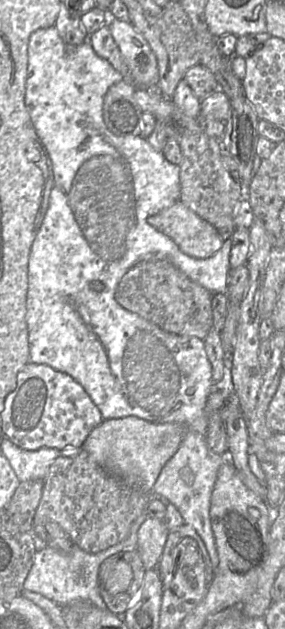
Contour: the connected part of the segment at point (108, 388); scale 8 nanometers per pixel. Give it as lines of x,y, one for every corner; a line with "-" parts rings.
53,25
48,28
35,30
28,42
28,68
26,78
25,106
29,113
32,125
43,144
46,153
51,161
54,185
50,193
49,205
42,221
42,224
34,238
31,246
28,263
28,293
27,293
27,312
26,320
29,339
29,362
35,364
45,364
53,369
66,373
76,380
87,392
93,403
97,406
103,420
117,419
127,416
135,416
155,423
176,423
186,427
186,434
176,451
176,453
163,466
153,487
153,495
159,496
164,501
173,504
176,508
175,499
195,496
193,494
194,482
186,483
180,476
180,471
188,468
187,462
196,462
196,453
201,450
211,450
206,441
206,433
209,424
209,417
205,407
209,394
213,390
212,366
205,351
204,340
198,337
182,336
169,333
158,325
129,312
115,299
115,291
121,278
137,262
154,257
165,258
174,264
182,273
195,283
201,285
211,294
223,293
227,295
228,276
232,270
230,268
230,251
232,247
231,239
223,242
222,247
211,257
197,259
183,253
177,244
167,235
155,229
150,223
149,218
156,215
163,209
171,207
180,201
180,166
170,163
162,154
155,150
142,136
120,136
110,131
103,119
103,101
108,88
123,79
107,60
98,56
90,42
87,40
79,45
65,44
60,37
56,27

